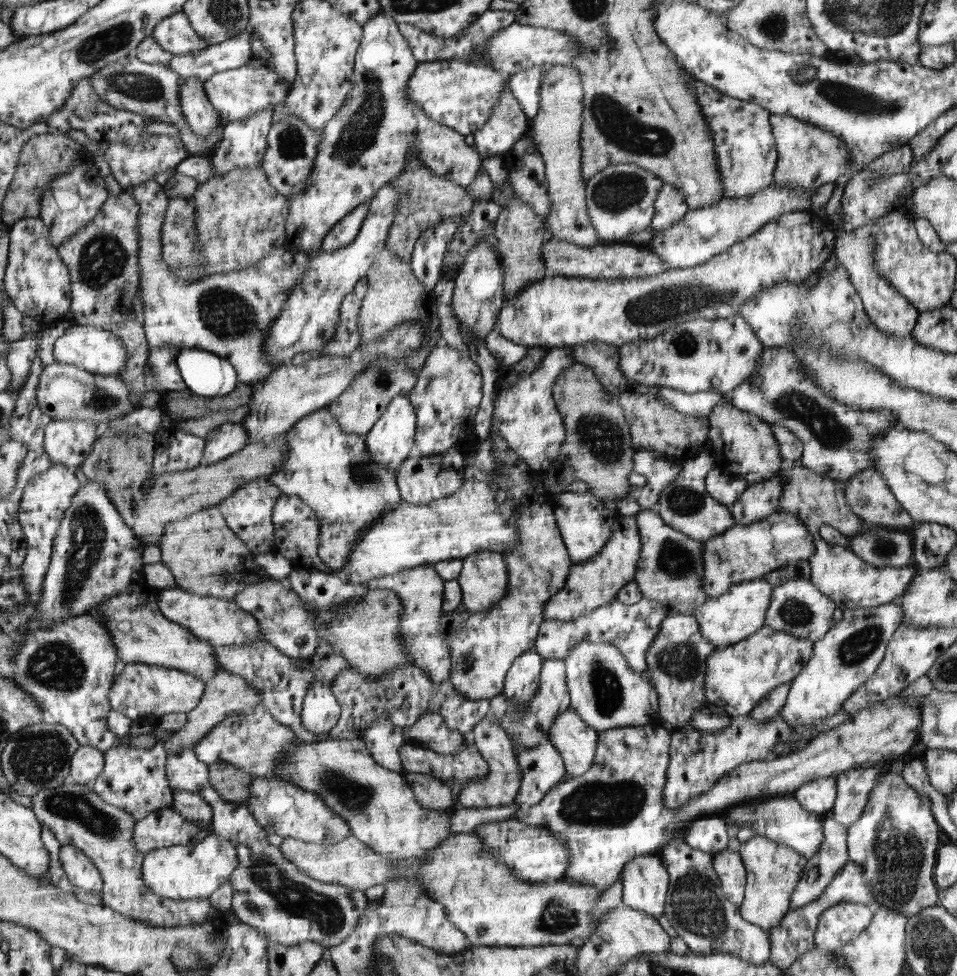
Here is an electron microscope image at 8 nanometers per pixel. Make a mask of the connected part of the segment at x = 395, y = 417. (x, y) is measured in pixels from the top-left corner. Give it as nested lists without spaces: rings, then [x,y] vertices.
[[[394,396],[373,431],[366,436],[365,444],[370,450],[369,458],[372,458],[376,468],[392,468],[396,471],[410,455],[415,453],[415,431],[416,410],[409,396]]]

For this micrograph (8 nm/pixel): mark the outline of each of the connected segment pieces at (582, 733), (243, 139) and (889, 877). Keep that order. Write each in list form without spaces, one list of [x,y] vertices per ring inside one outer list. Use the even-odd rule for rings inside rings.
[[[569,706],[550,727],[548,741],[562,754],[565,772],[580,777],[593,767],[600,734]]]
[[[270,105],[264,111],[260,111],[246,119],[226,121],[224,125],[224,138],[218,144],[218,148],[211,156],[213,174],[220,175],[236,167],[262,167],[266,152],[267,136],[273,124],[274,110],[277,107]]]
[[[889,773],[877,783],[860,819],[847,828],[847,854],[850,861],[862,866],[864,878],[868,880],[876,900],[875,906],[897,911],[906,919],[910,919],[924,908],[938,905],[940,898],[935,883],[934,868],[938,844],[940,844],[940,838],[938,838],[940,829],[931,812],[929,798],[908,786],[902,774]]]

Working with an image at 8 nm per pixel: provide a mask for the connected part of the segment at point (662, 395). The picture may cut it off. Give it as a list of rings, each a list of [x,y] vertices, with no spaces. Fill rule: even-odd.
[[[656,386],[655,388],[658,391],[658,399],[670,403],[676,411],[684,413],[686,418],[696,416],[710,420],[710,413],[714,410],[714,405],[718,405],[724,397],[724,394],[714,391],[688,394],[688,392],[666,388],[666,386]]]

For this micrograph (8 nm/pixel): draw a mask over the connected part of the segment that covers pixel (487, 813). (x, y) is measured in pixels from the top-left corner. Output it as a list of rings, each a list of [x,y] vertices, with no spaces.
[[[514,803],[508,807],[455,809],[447,815],[450,822],[449,832],[453,835],[473,834],[482,823],[512,820],[517,810],[520,810],[519,805]]]

